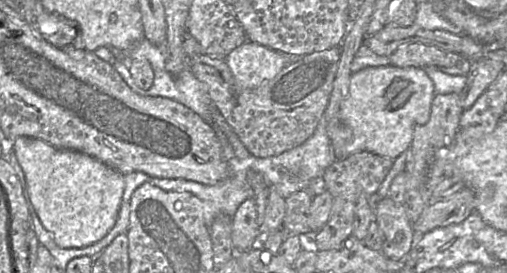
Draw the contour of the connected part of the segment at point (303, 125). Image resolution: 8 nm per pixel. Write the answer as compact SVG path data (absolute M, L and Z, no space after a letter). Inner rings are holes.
M340 46L297 57L276 77L250 89L237 86L223 59L197 55L189 66L251 155L267 158L301 145L314 133L327 108L340 57Z

